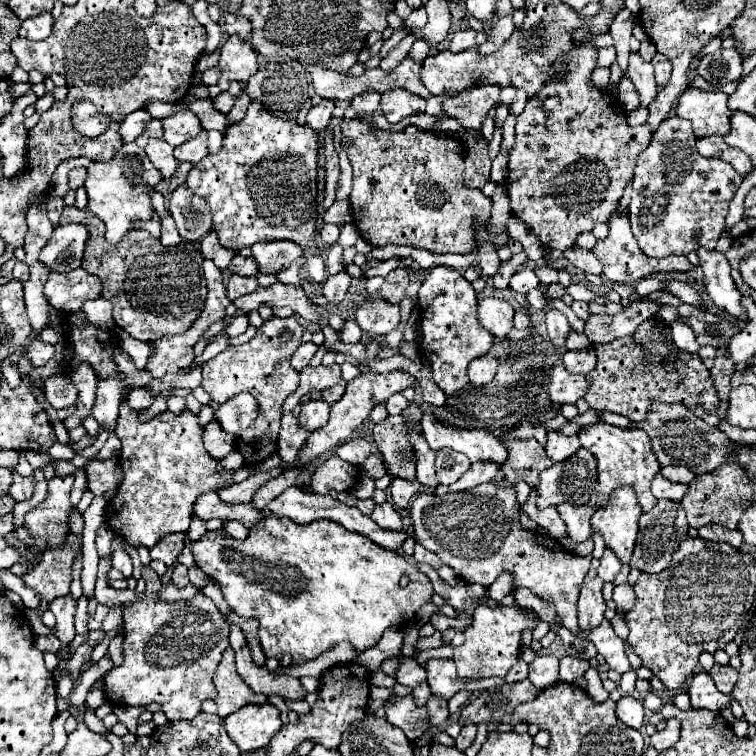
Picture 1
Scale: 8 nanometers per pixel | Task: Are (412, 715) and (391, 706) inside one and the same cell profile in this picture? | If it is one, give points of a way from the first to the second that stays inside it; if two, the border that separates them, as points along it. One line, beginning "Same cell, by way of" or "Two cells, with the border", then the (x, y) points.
Same cell, by way of (401, 714)

